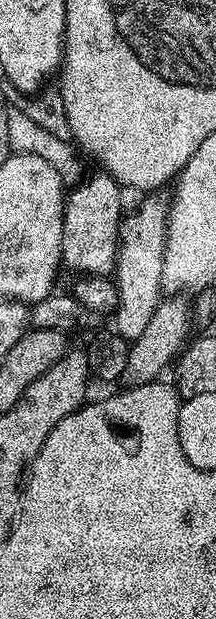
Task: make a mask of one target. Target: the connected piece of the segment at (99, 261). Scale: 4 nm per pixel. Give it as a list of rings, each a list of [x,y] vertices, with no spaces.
[[[106,172],[91,174],[84,182],[70,187],[63,203],[63,261],[62,265],[75,274],[82,275],[110,275],[115,268],[115,256],[119,253],[119,227],[125,217],[123,210],[123,194],[118,182]]]

